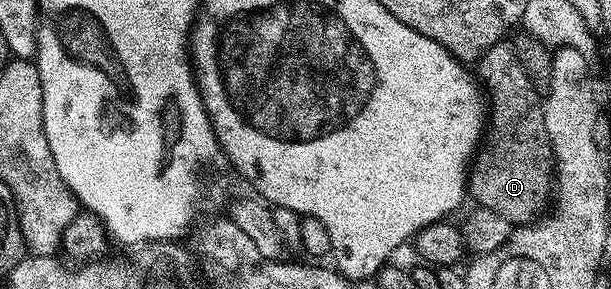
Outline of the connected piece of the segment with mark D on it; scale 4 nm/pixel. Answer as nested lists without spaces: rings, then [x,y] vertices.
[[[510,42],[489,48],[477,60],[478,67],[477,78],[493,100],[493,114],[485,142],[474,156],[467,190],[478,206],[505,217],[512,225],[527,225],[542,216],[553,199],[555,158],[549,145],[549,133],[545,133],[543,99],[531,84],[532,76],[523,63],[517,61],[517,53]]]

